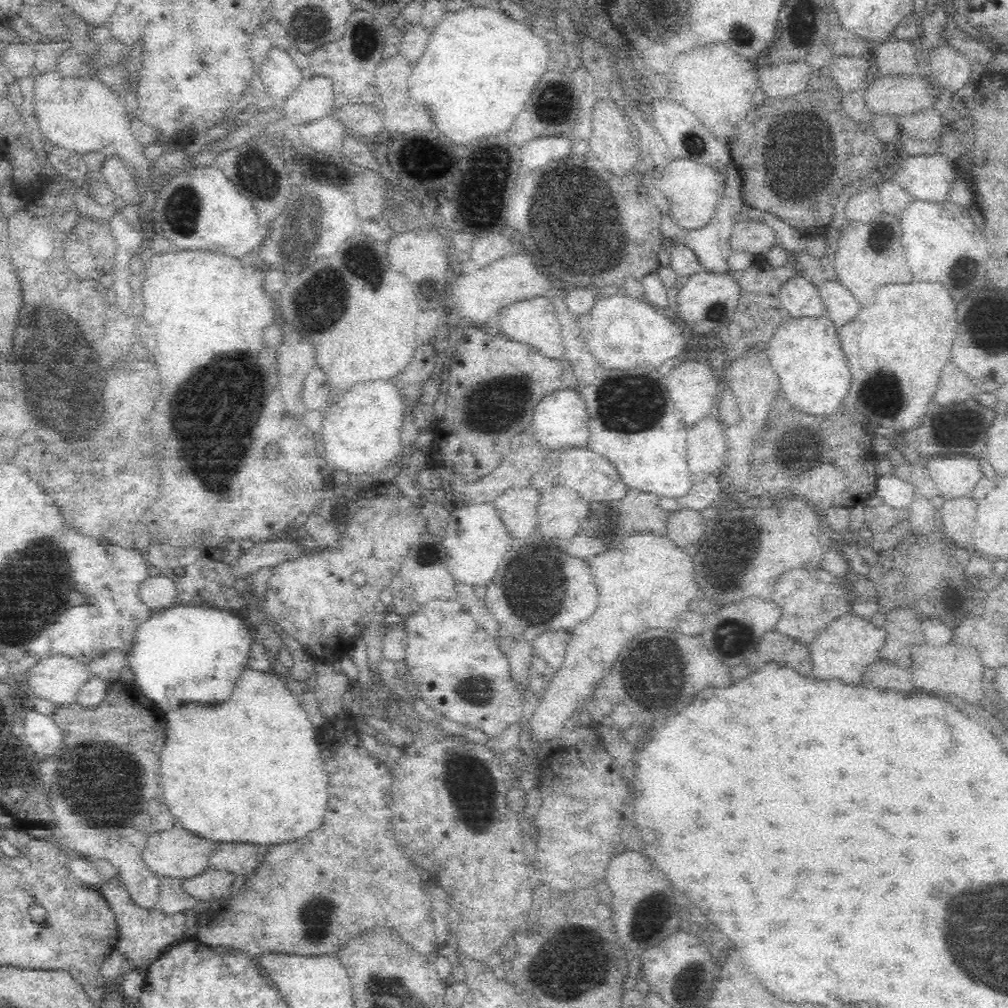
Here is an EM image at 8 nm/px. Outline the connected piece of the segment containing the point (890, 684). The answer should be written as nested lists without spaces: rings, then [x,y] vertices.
[[[876,660],[867,668],[870,674],[862,676],[860,684],[864,688],[896,688],[896,692],[908,692],[912,688],[910,684],[909,668],[892,664],[888,660]]]

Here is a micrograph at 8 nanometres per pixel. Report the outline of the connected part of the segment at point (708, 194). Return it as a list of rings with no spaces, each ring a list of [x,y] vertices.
[[[674,159],[662,172],[660,180],[650,180],[652,184],[660,184],[660,188],[668,194],[672,218],[687,229],[700,229],[710,219],[721,203],[724,195],[725,173],[720,168],[712,168],[710,165],[700,164],[695,159]]]

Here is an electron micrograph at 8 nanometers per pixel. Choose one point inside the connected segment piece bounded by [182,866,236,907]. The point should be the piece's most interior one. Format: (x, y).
(211, 884)

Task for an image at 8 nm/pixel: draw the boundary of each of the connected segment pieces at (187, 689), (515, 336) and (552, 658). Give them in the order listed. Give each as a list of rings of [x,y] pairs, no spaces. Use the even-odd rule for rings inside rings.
[[[166,608],[134,630],[134,640],[130,642],[130,648],[124,650],[124,658],[132,666],[134,680],[146,698],[167,714],[168,710],[174,711],[184,704],[222,704],[234,690],[228,686],[232,686],[248,666],[253,643],[248,625],[218,608]]]
[[[542,296],[506,306],[500,312],[500,322],[500,336],[506,336],[512,342],[530,344],[546,358],[562,358],[564,350],[560,344],[558,322]]]
[[[542,632],[531,640],[533,656],[540,656],[544,662],[550,664],[550,668],[560,670],[564,660],[564,648],[568,642],[566,632]]]

